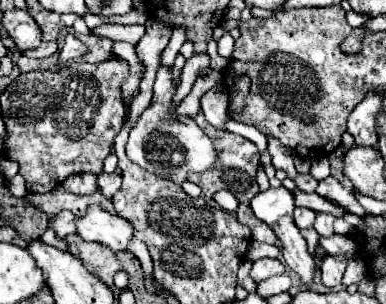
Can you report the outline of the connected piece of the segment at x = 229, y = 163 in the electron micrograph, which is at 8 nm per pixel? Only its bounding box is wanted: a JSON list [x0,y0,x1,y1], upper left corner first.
[188,114,280,246]

